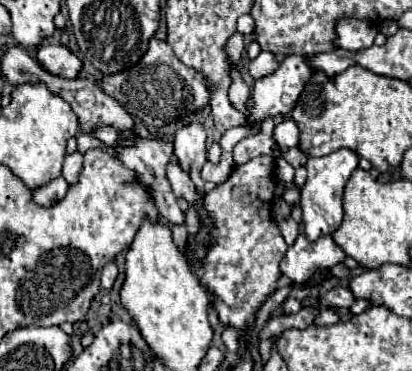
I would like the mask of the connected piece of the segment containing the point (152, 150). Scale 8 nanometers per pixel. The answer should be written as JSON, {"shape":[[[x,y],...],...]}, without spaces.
{"shape":[[[99,130],[99,134],[93,134],[95,138],[99,138],[101,142],[105,142],[107,146],[115,148],[117,154],[119,154],[119,160],[131,168],[135,172],[135,178],[139,184],[143,184],[153,200],[153,204],[157,206],[159,210],[159,216],[163,222],[167,224],[183,224],[185,222],[185,214],[179,210],[177,206],[177,198],[175,194],[171,192],[171,184],[167,182],[165,174],[163,174],[163,166],[173,158],[173,140],[167,138],[167,140],[145,140],[145,138],[139,138],[139,142],[135,142],[135,146],[131,146],[131,150],[119,150],[119,146],[115,146],[115,134],[111,134],[111,130]]]}

